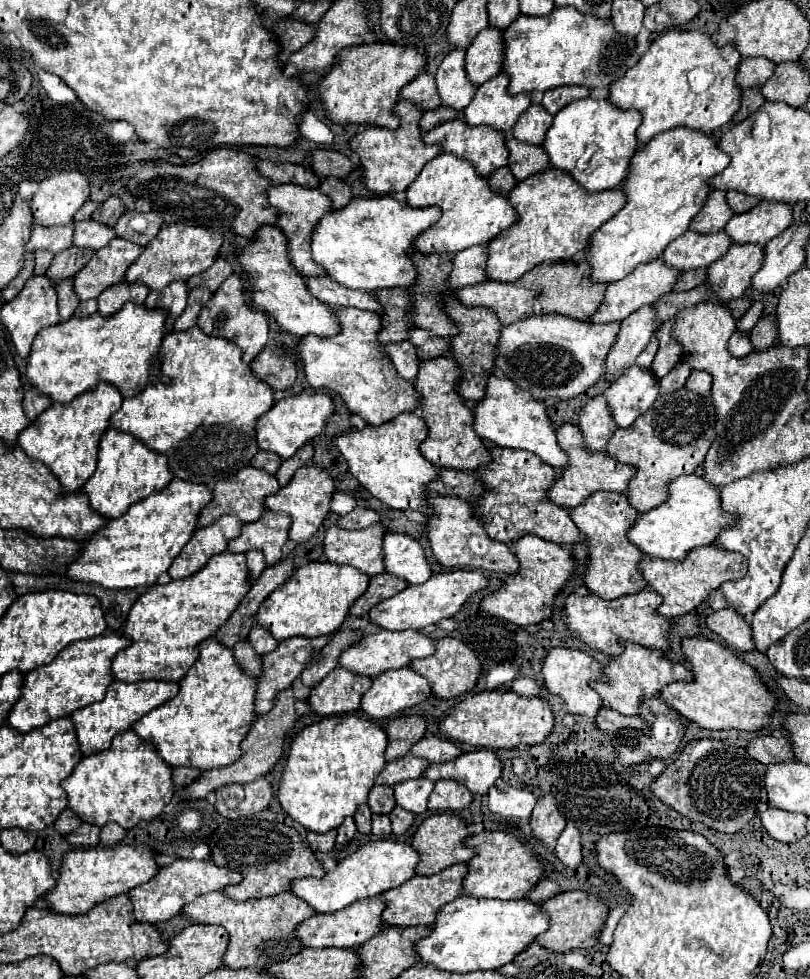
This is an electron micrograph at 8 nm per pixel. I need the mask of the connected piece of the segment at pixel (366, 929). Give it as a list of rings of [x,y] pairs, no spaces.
[[[365,898],[349,904],[343,910],[329,912],[329,914],[317,914],[307,920],[303,920],[295,936],[301,940],[305,948],[355,948],[357,944],[363,944],[371,936],[375,936],[381,930],[381,912],[383,912],[383,900],[381,898]]]

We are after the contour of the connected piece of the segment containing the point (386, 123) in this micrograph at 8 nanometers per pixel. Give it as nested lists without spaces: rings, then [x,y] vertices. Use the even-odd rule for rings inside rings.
[[[391,42],[359,44],[341,50],[337,64],[321,78],[319,98],[325,116],[337,124],[369,124],[383,128],[397,128],[399,120],[393,114],[397,92],[405,82],[413,80],[425,66],[425,56],[417,50]]]

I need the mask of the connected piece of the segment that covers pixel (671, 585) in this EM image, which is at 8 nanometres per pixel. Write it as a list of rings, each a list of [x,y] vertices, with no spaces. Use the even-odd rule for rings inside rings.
[[[701,546],[693,548],[683,560],[641,560],[641,564],[637,564],[637,570],[641,572],[647,586],[663,596],[663,604],[657,608],[657,614],[675,618],[691,612],[707,598],[709,590],[719,588],[719,584],[723,584],[725,580],[745,576],[745,558],[741,554],[729,554],[717,546]]]

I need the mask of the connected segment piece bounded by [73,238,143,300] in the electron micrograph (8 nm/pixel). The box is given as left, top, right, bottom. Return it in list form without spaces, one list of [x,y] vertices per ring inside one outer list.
[[[113,238],[105,248],[97,250],[87,266],[73,278],[79,300],[97,298],[105,288],[121,282],[125,270],[137,260],[141,250],[141,246],[123,238]]]

